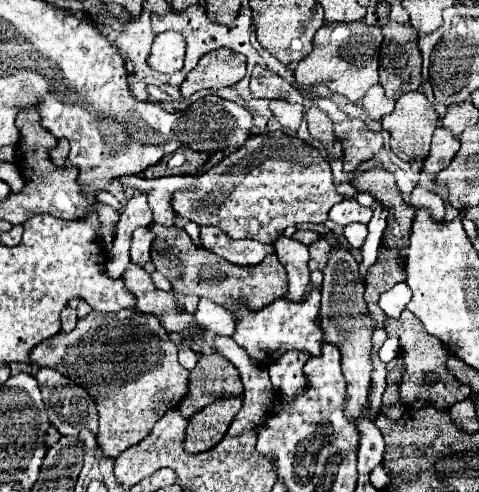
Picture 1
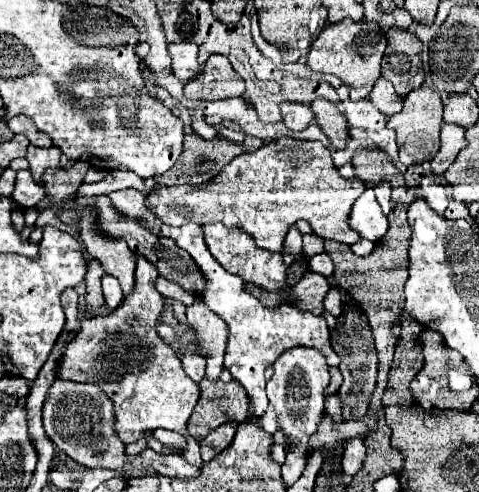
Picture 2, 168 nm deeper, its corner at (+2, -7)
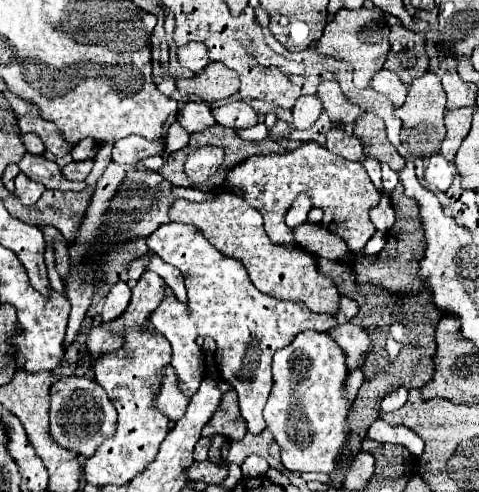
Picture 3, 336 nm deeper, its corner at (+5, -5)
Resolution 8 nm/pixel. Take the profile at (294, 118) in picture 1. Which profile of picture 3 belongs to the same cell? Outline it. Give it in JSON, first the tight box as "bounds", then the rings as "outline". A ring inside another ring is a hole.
{"bounds":[292,97,322,129],"outline":[[[300,97],[292,107],[292,127],[294,129],[310,129],[322,111],[322,103],[318,97]]]}

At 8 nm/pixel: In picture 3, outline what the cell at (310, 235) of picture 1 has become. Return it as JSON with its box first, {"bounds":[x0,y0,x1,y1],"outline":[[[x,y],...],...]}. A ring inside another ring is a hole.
{"bounds":[294,223,350,261],"outline":[[[302,223],[300,227],[294,229],[296,241],[302,249],[310,251],[316,257],[326,257],[332,261],[342,259],[346,253],[350,253],[350,249],[346,247],[346,243],[330,233],[328,229],[324,229],[322,225],[310,225],[310,223]]]}

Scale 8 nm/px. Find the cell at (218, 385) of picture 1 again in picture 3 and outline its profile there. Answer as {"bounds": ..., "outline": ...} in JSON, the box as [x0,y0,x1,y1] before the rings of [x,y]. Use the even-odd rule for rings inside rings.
{"bounds":[202,389,246,439],"outline":[[[230,389],[224,393],[220,401],[220,409],[216,409],[216,415],[212,415],[212,421],[202,429],[202,437],[214,437],[224,435],[230,439],[242,439],[246,433],[246,421],[240,415],[236,391]]]}

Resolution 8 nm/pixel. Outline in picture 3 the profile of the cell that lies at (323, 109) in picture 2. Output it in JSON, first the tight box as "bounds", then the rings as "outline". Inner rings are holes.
{"bounds":[316,81,360,127],"outline":[[[324,81],[318,85],[316,93],[322,101],[324,111],[330,115],[330,121],[338,127],[346,127],[348,123],[354,123],[360,117],[360,109],[352,105],[344,93],[340,91],[336,81]]]}

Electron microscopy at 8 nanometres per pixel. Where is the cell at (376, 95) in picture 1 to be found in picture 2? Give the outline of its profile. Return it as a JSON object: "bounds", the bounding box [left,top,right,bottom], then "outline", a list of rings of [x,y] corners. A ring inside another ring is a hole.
{"bounds":[369,77,403,115],"outline":[[[383,77],[375,83],[373,91],[369,93],[369,99],[371,99],[371,101],[379,107],[379,111],[385,113],[385,115],[395,115],[395,113],[399,113],[399,111],[403,109],[403,99],[395,93],[391,81],[387,81],[387,79],[383,79]]]}

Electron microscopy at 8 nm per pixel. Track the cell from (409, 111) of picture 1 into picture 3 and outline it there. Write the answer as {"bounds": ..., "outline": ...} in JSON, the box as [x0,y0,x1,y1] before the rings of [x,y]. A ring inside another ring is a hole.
{"bounds":[394,73,446,159],"outline":[[[424,73],[420,79],[410,83],[410,91],[406,97],[406,103],[398,109],[394,109],[394,115],[402,121],[402,131],[400,131],[400,139],[402,145],[412,153],[412,157],[418,159],[426,159],[432,157],[440,151],[442,139],[446,135],[444,129],[444,105],[446,105],[446,95],[444,89],[440,85],[440,79],[434,73]]]}

